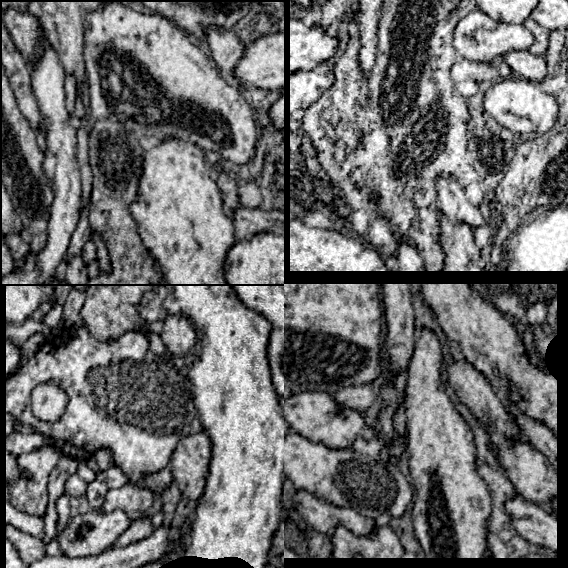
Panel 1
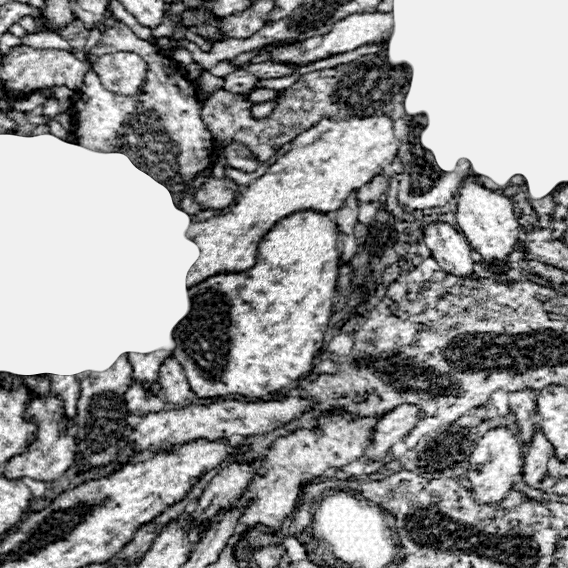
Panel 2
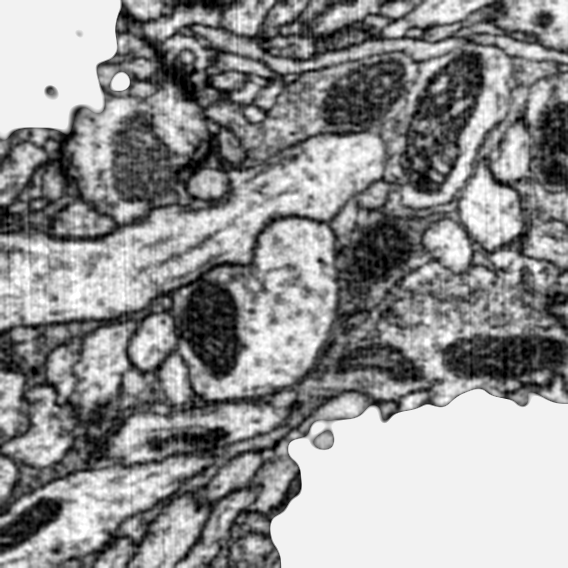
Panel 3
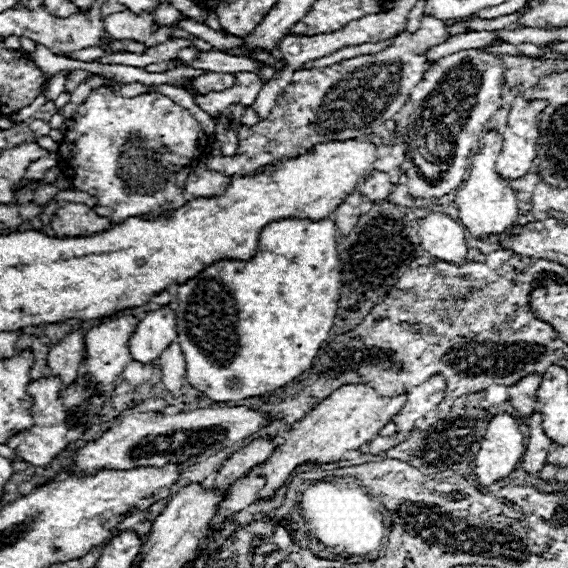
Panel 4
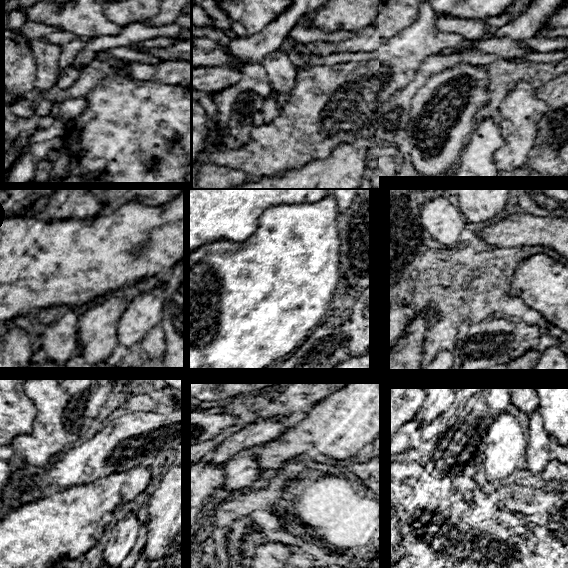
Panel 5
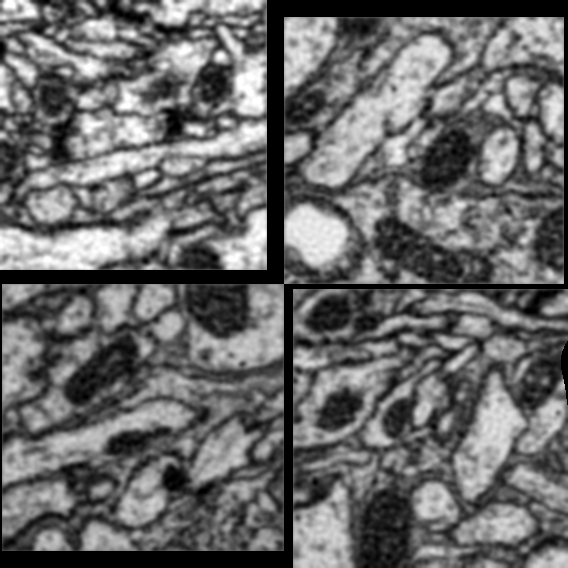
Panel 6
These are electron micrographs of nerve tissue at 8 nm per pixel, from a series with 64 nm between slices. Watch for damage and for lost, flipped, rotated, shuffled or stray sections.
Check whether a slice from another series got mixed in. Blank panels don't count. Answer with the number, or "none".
none

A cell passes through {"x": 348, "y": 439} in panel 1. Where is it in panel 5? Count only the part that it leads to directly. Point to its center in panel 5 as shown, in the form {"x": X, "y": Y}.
{"x": 144, "y": 315}

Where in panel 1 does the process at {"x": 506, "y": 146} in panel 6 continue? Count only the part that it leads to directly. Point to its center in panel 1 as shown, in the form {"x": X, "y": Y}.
{"x": 521, "y": 106}

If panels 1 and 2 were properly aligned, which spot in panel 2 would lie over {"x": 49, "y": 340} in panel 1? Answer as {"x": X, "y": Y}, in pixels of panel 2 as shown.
{"x": 177, "y": 62}

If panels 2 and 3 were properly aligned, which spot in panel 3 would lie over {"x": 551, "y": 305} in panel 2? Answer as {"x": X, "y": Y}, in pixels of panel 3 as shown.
{"x": 553, "y": 306}

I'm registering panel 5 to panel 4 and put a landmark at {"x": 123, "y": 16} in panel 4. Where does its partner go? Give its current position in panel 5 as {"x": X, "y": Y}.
{"x": 132, "y": 0}

